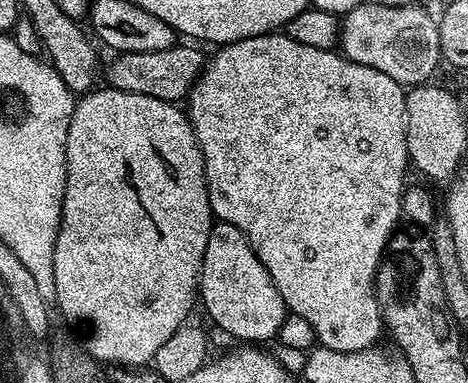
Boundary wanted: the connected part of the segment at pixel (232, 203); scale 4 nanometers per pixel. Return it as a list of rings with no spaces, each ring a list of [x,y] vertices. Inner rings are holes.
[[[270,32],[238,42],[227,42],[214,50],[217,51],[213,58],[211,54],[197,83],[187,95],[189,123],[193,125],[197,143],[203,152],[205,183],[214,219],[235,224],[235,228],[243,232],[255,256],[259,256],[263,268],[267,268],[275,288],[279,288],[279,296],[283,296],[288,313],[303,316],[303,320],[313,326],[320,345],[339,352],[359,352],[376,347],[377,337],[383,334],[375,285],[377,270],[383,261],[385,245],[398,229],[397,221],[403,218],[401,198],[407,187],[405,169],[408,171],[411,166],[405,135],[406,87],[391,80],[387,72],[379,72],[379,68],[367,68],[367,64],[352,62],[336,49],[320,50],[299,44],[299,40],[291,40],[284,32]]]

